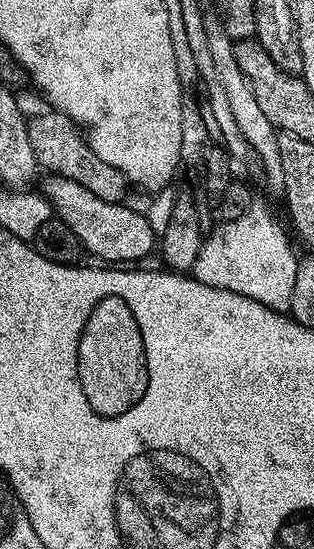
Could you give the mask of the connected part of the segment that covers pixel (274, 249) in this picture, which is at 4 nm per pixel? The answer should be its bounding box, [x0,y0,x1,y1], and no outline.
[191,206,298,310]

